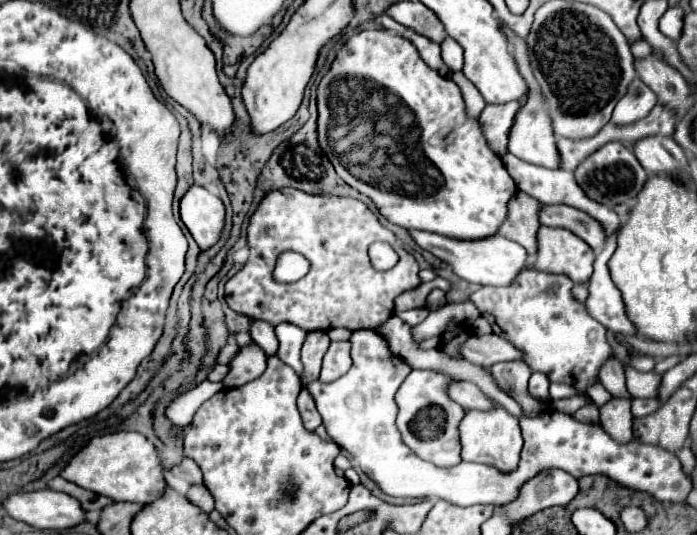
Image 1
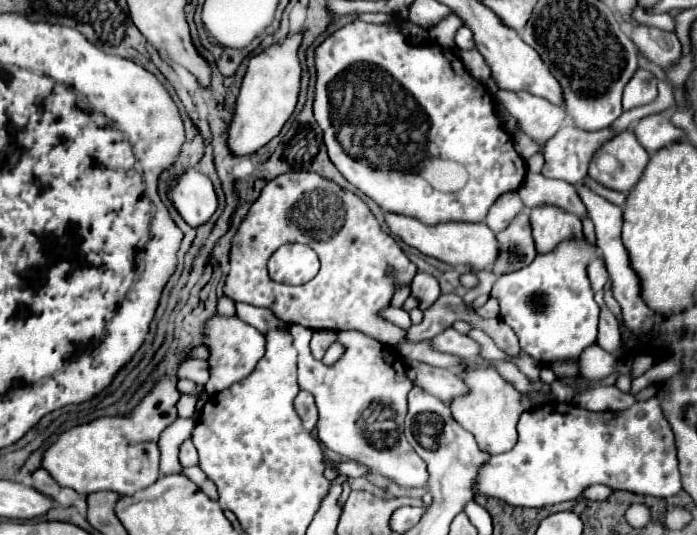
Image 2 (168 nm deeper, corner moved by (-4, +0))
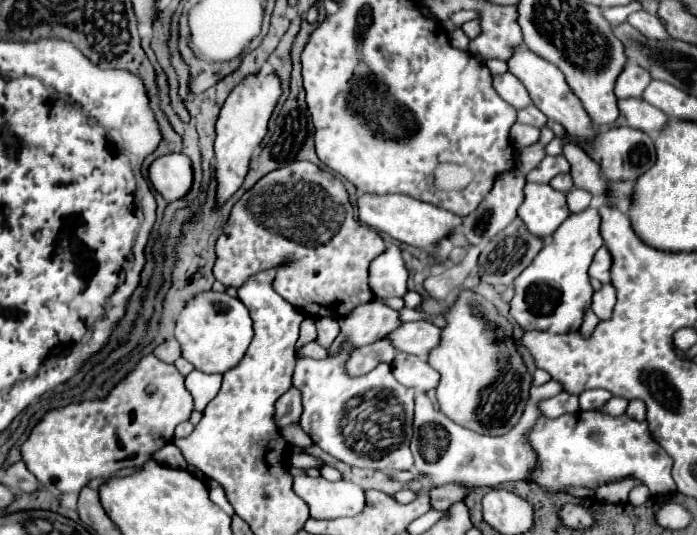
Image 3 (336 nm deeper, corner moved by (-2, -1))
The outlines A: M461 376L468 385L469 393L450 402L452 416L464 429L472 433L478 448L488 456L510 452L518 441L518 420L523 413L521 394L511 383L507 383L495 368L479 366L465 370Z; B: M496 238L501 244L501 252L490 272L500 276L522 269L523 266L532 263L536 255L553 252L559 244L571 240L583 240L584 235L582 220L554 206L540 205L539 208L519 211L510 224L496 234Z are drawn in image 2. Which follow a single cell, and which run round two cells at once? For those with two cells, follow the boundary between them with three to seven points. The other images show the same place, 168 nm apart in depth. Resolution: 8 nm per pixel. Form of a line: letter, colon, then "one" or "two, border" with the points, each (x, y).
A: one
B: two, border (529, 210), (531, 236), (535, 250), (539, 253)

